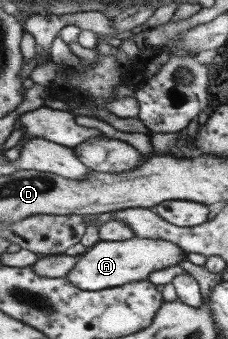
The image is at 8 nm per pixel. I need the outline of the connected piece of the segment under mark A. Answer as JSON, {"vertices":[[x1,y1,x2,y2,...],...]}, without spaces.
{"vertices":[[132,237,130,240,120,240,120,241,98,241,93,247,86,250,84,254,80,256,77,260,77,264,66,273,65,278,68,278,68,282,72,286,78,286,80,290,90,290,98,291,105,288,114,288,122,286,126,283,146,280,149,278,151,272,158,271,160,269,165,269,167,267,178,266,180,262,183,262,186,258,186,252,168,242,168,240,154,240,154,238,140,238]]}

